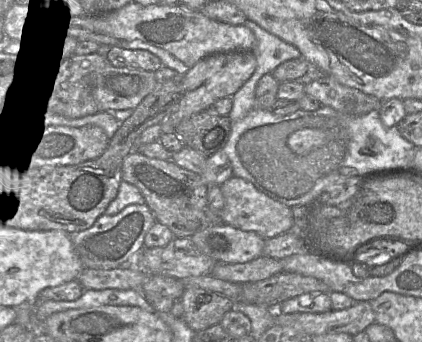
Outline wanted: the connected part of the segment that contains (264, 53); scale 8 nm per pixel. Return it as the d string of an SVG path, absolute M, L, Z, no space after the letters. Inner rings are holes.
M247 19L244 25L254 33L257 39L257 45L252 50L257 60L256 69L251 76L254 83L258 83L264 75L271 74L283 62L302 57L295 46L267 32L255 22Z

